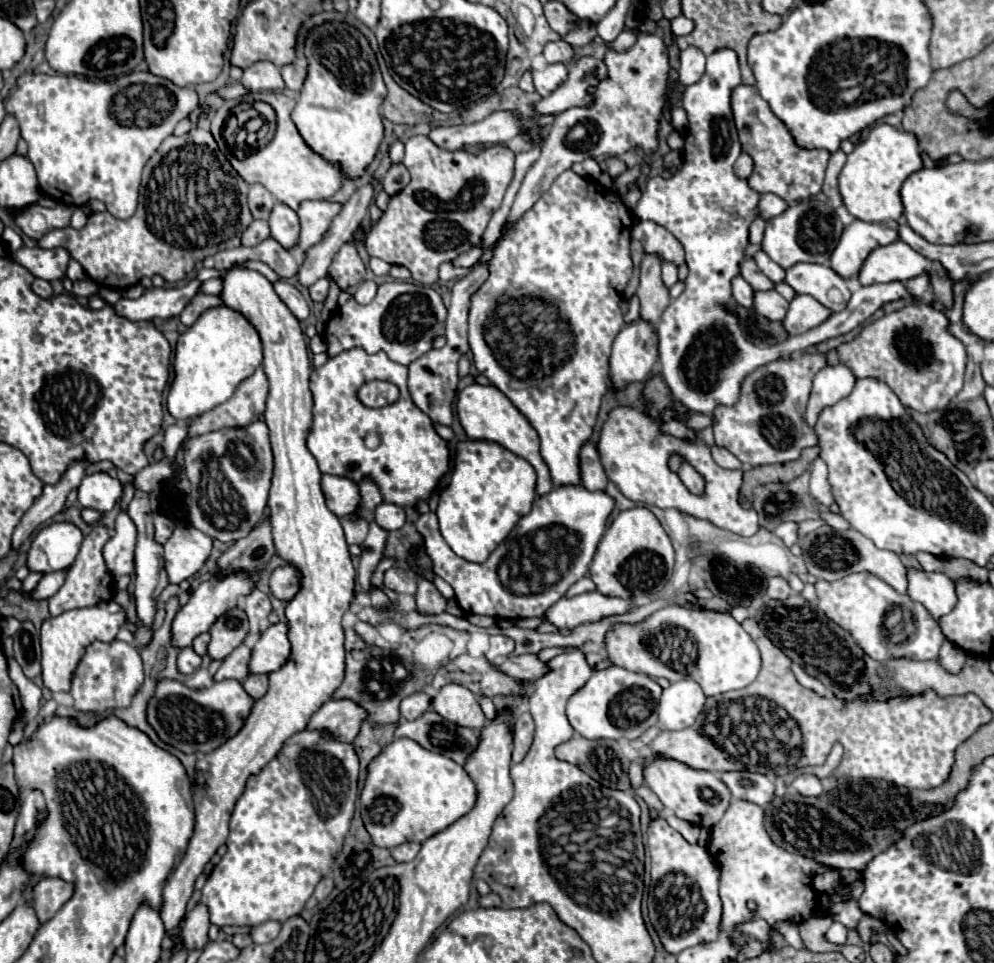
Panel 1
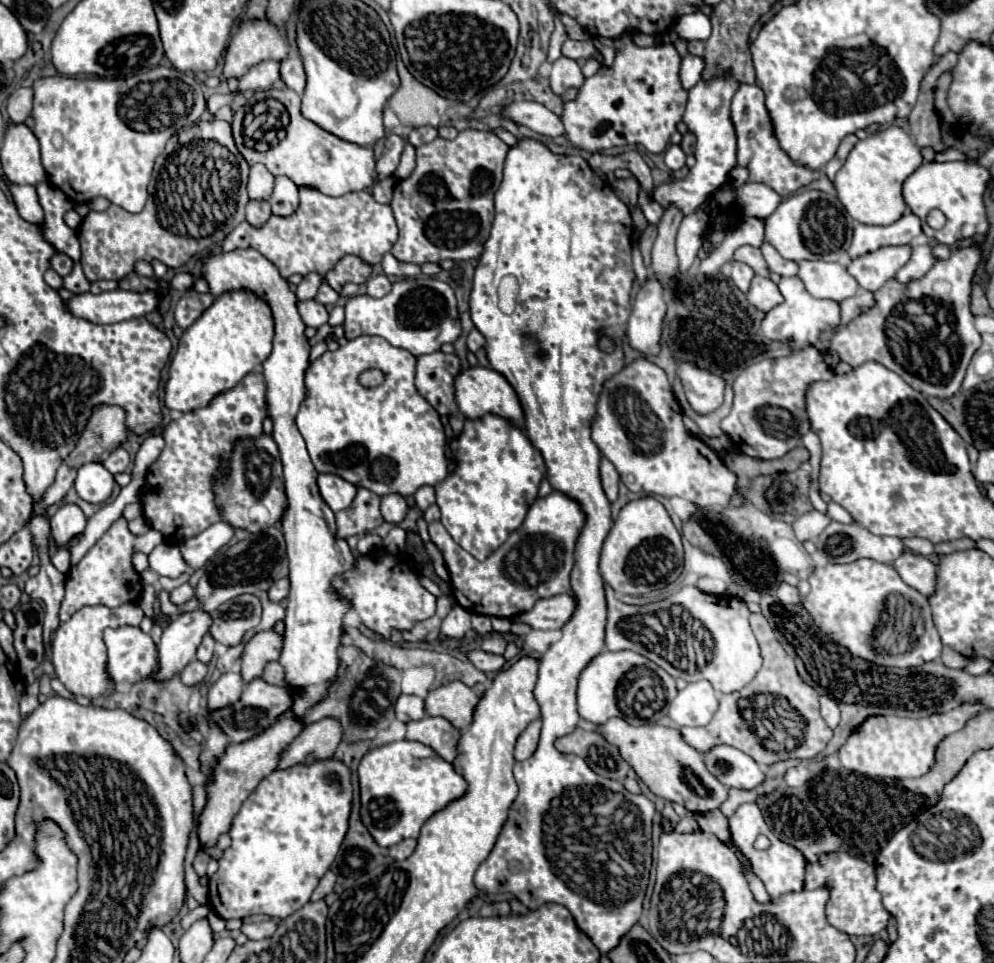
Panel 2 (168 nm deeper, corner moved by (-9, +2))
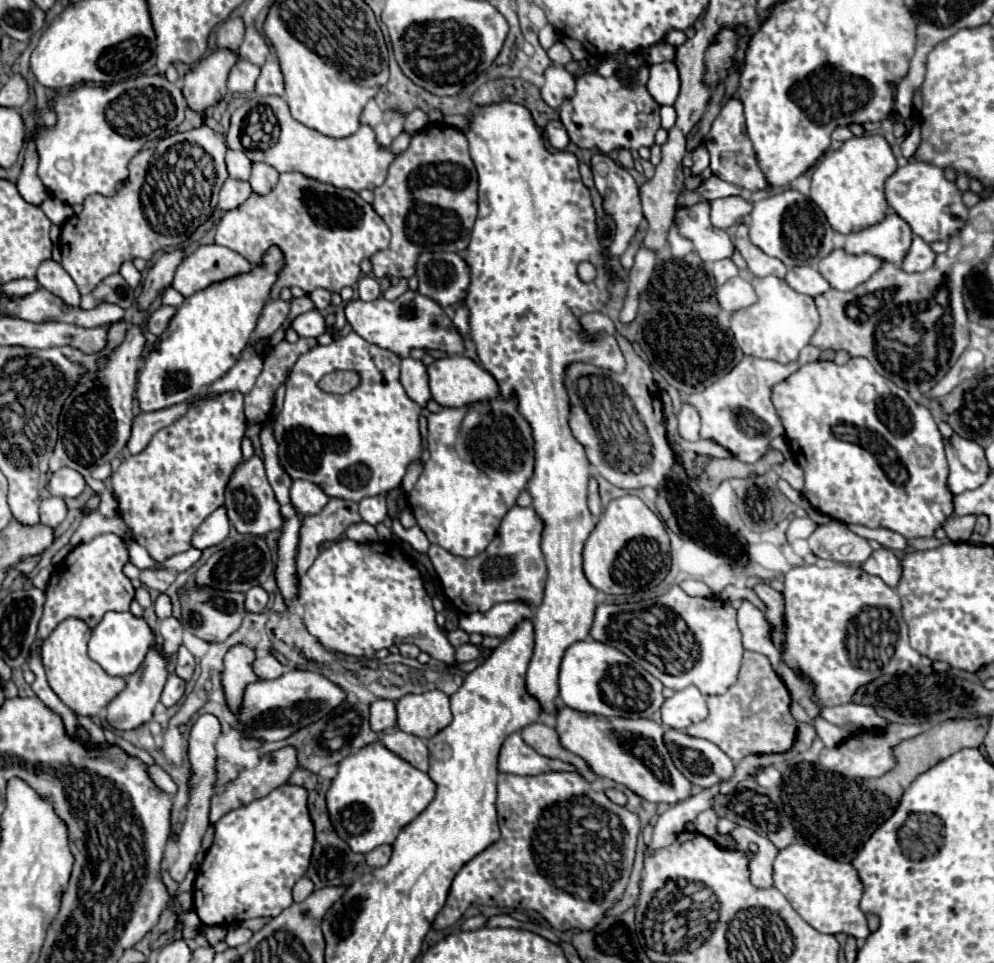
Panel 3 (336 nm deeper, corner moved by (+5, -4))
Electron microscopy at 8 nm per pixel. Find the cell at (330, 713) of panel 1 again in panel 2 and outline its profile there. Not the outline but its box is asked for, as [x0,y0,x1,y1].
[277,718,341,768]

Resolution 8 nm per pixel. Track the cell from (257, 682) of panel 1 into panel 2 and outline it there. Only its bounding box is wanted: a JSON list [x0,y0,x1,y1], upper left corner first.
[263,660,285,684]

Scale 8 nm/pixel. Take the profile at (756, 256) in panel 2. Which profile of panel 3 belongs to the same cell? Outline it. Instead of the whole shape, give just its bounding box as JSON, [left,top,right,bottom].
[675,202,735,262]

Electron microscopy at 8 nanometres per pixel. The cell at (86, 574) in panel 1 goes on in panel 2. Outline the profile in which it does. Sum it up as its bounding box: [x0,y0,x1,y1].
[61,518,163,622]

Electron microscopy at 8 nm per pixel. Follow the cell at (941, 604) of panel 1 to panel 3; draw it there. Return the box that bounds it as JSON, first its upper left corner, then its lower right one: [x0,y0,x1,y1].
[861,548,903,588]

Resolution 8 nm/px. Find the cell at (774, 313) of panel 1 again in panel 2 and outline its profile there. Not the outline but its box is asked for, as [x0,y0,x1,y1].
[745,274,783,312]

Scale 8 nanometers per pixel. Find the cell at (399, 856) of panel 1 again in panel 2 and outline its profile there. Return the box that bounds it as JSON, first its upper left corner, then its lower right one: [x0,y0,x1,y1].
[389,838,417,860]

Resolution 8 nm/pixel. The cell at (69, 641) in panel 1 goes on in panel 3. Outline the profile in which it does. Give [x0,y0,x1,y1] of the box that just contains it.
[41,618,123,716]

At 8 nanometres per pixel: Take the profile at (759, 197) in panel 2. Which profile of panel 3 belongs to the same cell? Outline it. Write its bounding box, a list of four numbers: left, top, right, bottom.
[699,176,747,200]

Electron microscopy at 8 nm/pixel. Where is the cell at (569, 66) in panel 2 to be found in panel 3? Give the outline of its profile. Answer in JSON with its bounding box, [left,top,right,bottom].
[541,64,575,110]

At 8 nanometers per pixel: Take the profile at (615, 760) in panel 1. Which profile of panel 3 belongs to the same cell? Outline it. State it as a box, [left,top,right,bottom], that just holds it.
[521,722,599,782]

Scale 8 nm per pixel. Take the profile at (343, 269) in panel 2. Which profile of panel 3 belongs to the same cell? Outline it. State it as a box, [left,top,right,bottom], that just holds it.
[309,288,331,310]

